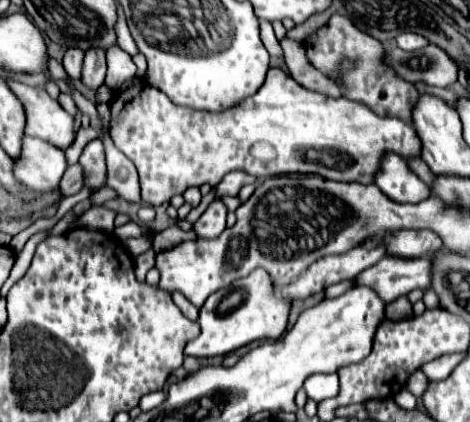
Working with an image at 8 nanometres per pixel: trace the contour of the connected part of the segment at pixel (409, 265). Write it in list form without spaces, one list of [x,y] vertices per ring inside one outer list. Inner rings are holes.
[[[383,257],[379,263],[361,271],[359,277],[353,279],[353,285],[357,287],[375,289],[385,305],[407,295],[413,289],[429,287],[429,283],[431,283],[431,257],[419,259]]]

